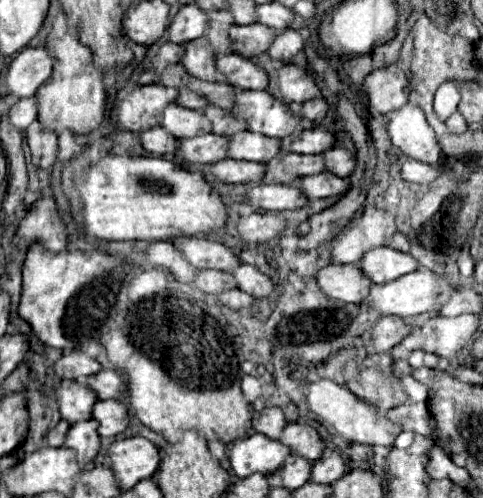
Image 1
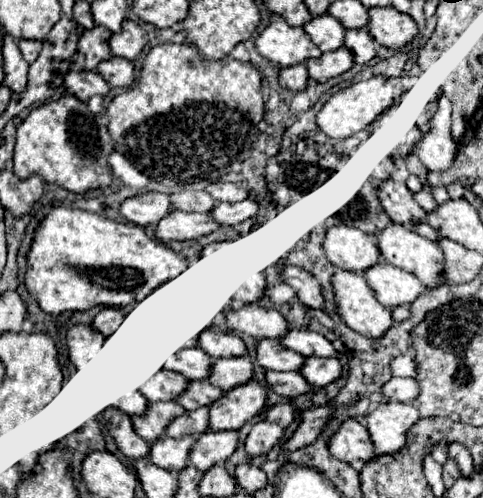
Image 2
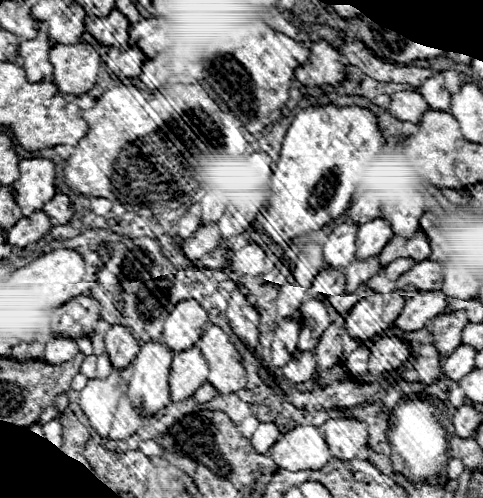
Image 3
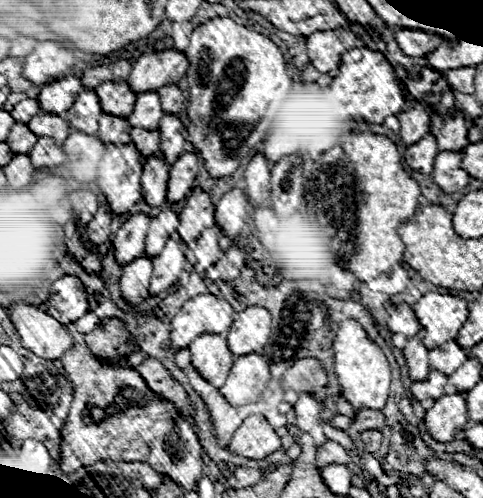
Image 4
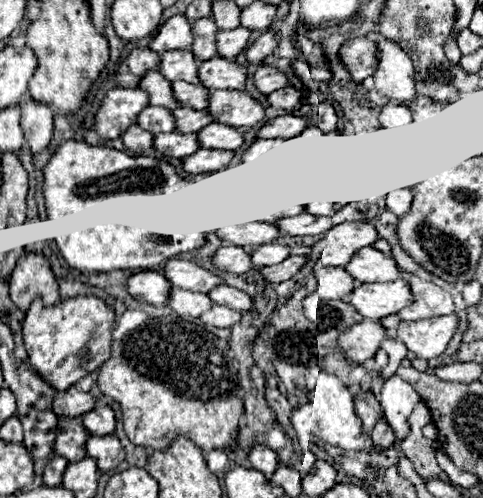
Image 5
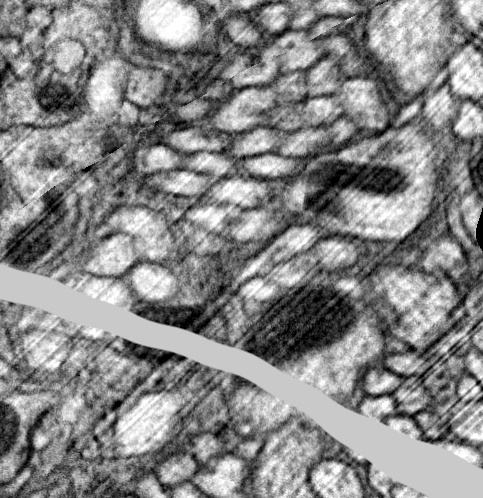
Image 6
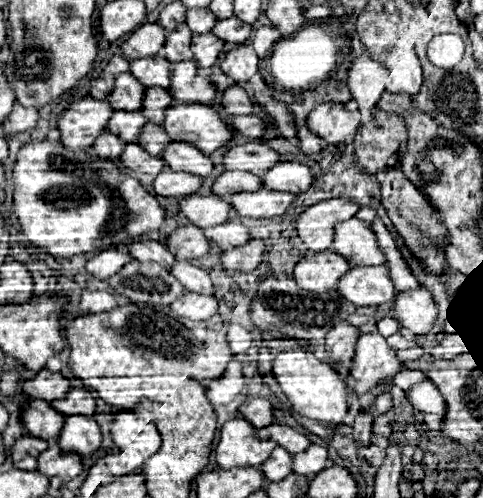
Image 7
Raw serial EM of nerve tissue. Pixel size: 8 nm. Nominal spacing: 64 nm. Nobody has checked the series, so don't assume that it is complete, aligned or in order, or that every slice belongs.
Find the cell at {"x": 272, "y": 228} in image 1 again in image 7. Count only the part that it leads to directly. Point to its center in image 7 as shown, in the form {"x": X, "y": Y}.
{"x": 188, "y": 242}

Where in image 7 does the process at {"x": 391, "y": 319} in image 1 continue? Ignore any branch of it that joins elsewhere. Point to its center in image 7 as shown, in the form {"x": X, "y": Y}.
{"x": 341, "y": 341}

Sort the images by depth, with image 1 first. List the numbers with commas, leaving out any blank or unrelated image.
1, 3, 2, 5, 6, 4, 7

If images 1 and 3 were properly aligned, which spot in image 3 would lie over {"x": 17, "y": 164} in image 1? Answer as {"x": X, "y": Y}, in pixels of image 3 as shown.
{"x": 393, "y": 73}

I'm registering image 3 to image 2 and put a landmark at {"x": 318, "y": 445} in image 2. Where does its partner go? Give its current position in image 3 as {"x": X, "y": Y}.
{"x": 366, "y": 404}

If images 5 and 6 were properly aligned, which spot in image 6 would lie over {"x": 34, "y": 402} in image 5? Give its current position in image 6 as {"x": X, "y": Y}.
{"x": 444, "y": 360}

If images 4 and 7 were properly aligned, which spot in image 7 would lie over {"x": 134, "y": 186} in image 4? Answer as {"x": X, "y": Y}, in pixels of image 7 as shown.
{"x": 209, "y": 143}

